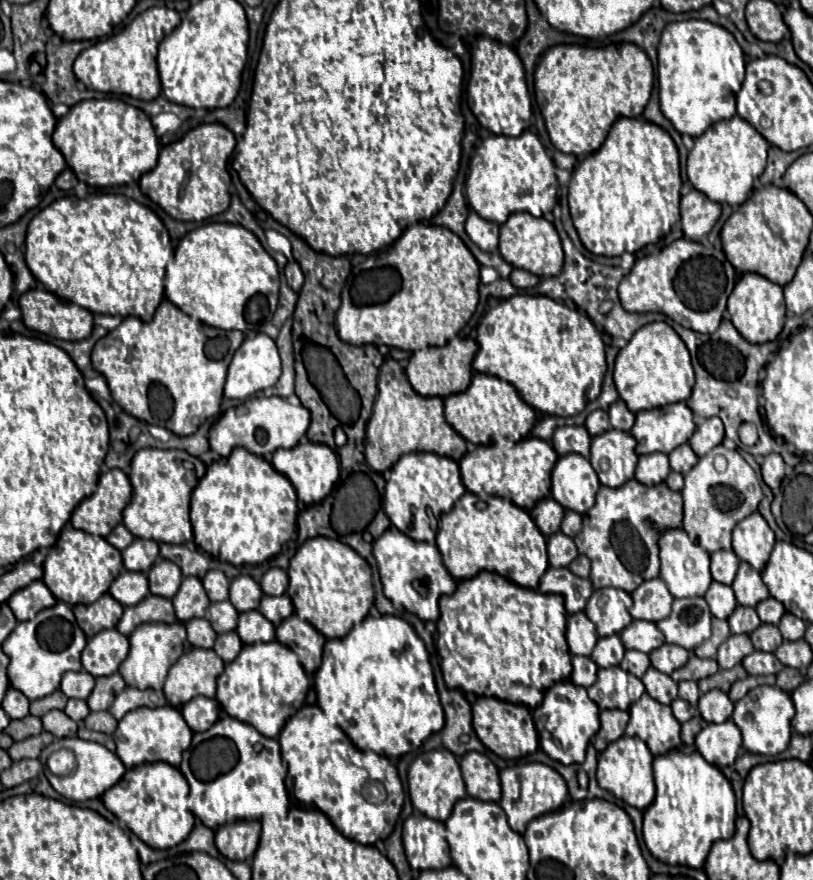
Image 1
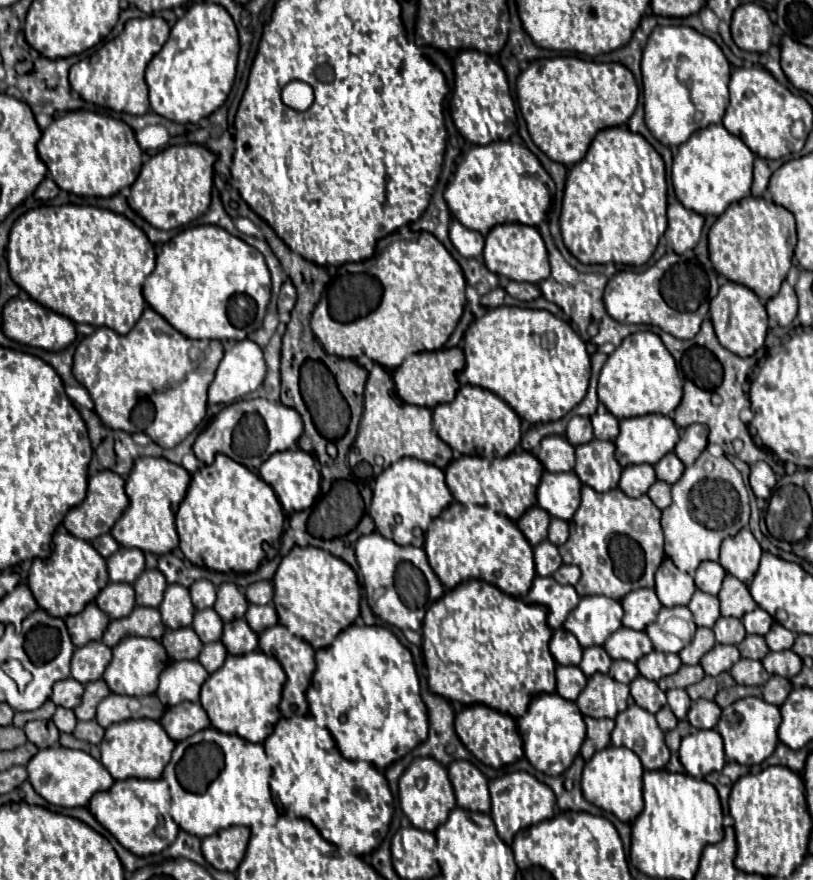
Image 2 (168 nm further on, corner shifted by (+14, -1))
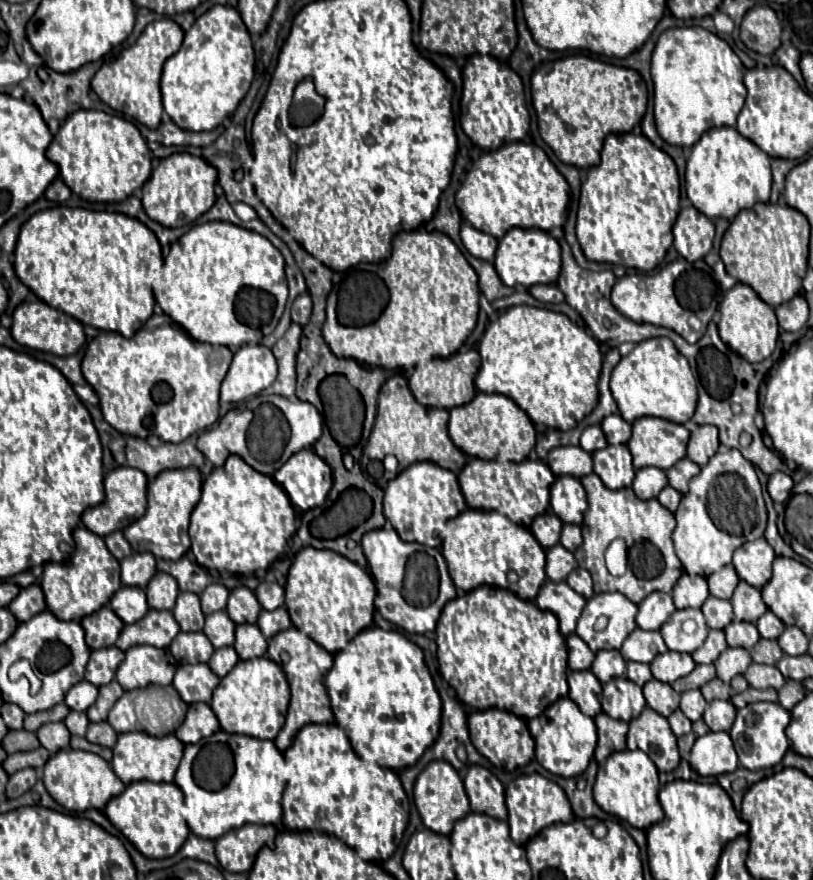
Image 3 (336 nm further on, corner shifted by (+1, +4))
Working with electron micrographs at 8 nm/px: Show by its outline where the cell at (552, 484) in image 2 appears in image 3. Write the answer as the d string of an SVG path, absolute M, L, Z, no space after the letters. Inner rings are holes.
M559 477L551 487L551 509L563 523L581 525L587 511L587 495L575 477Z

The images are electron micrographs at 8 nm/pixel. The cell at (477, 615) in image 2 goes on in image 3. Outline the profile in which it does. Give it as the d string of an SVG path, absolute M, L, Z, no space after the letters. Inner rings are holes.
M481 585L481 587L477 587L469 593L463 593L443 607L441 617L437 621L437 661L439 661L439 669L441 669L443 679L453 687L453 691L457 693L457 699L461 703L473 707L473 709L479 709L479 711L497 707L497 709L509 711L509 713L529 721L533 717L539 717L551 703L565 697L567 691L569 691L569 687L567 687L567 643L565 643L565 637L559 631L559 621L555 619L555 615L551 611L539 611L539 607L535 607L535 603L523 601L515 593L511 593L507 589L491 587L491 585Z

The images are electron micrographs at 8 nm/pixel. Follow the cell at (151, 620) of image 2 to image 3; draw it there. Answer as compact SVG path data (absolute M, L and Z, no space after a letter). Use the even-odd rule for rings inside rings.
M151 609L139 623L125 625L115 645L121 651L127 651L133 645L153 645L165 649L169 647L169 643L177 633L179 633L179 625L171 611Z

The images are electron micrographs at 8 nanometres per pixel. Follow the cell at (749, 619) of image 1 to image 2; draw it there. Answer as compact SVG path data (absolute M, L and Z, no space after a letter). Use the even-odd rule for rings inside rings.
M720 616L712 630L720 644L740 644L746 636L746 630L744 630L744 624L740 622L740 618L732 618L732 616L728 616L728 618Z

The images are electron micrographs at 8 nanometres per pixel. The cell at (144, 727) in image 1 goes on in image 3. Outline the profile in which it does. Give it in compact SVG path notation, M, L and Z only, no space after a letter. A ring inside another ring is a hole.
M123 733L117 739L117 745L113 747L113 761L111 767L115 775L125 783L135 783L135 781L165 781L171 783L177 771L177 765L183 755L183 743L175 735L167 737L151 737L145 733Z

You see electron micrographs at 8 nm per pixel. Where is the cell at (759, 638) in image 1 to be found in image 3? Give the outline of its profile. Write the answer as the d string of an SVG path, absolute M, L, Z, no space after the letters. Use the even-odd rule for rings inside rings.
M761 639L749 653L755 663L765 663L765 665L775 665L783 657L779 643L771 639Z

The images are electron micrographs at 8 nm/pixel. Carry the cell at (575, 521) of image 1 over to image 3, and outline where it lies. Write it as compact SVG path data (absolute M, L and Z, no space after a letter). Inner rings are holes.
M563 525L561 531L561 541L559 541L567 551L575 551L581 545L581 529L579 525Z

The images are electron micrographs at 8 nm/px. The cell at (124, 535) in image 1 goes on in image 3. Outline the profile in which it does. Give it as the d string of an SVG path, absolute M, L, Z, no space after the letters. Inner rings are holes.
M113 531L111 535L107 535L107 537L103 537L105 539L105 545L107 545L107 549L111 551L111 555L115 557L115 559L125 559L127 555L131 555L131 545L127 543L127 539L123 537L123 533L121 531Z

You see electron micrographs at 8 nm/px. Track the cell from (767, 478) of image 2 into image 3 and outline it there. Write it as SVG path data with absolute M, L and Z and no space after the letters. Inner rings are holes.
M781 471L769 477L767 491L775 503L785 503L793 495L793 479Z

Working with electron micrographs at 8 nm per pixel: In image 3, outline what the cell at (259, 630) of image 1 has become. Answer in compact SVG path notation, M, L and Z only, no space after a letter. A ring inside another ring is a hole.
M245 623L243 627L235 629L235 643L233 643L239 659L255 659L267 653L267 639L259 631L257 625Z

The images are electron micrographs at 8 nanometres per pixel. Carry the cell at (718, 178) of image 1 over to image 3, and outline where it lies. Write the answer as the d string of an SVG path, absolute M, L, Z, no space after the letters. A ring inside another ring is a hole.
M735 127L709 129L691 147L685 171L685 189L693 207L709 219L733 219L739 211L751 209L755 203L769 201L771 159Z

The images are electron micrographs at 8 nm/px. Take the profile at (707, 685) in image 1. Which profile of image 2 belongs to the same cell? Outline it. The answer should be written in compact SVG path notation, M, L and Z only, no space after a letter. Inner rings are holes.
M704 676L698 684L692 684L686 688L688 696L692 700L698 700L698 698L708 698L708 700L714 700L716 692L718 692L718 682L714 676Z

